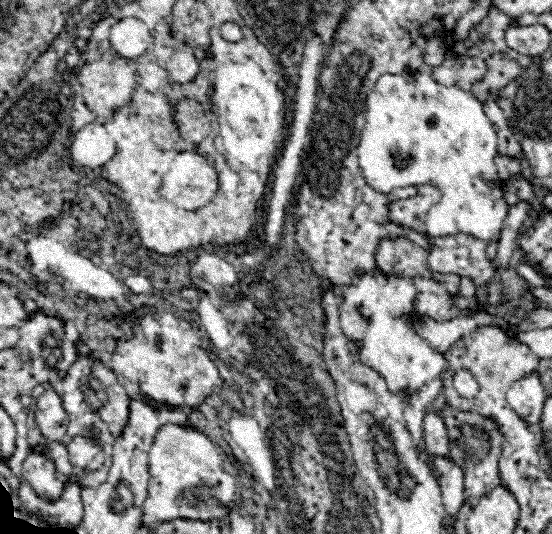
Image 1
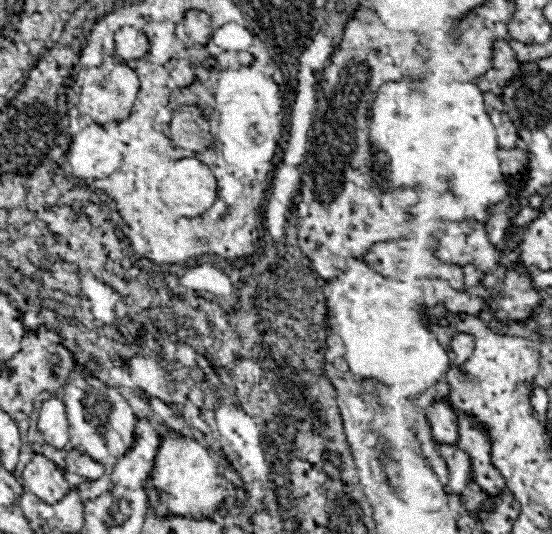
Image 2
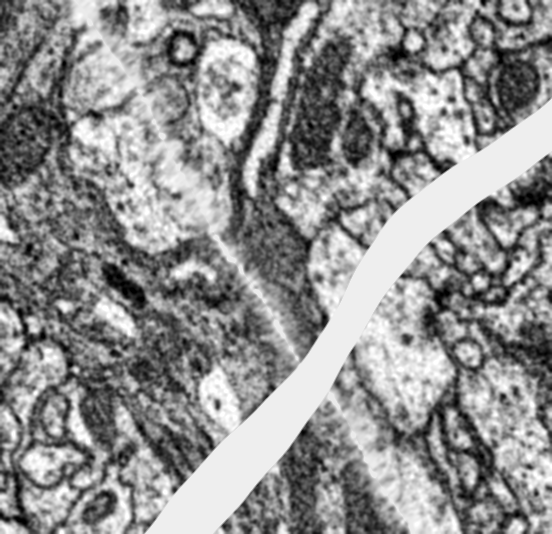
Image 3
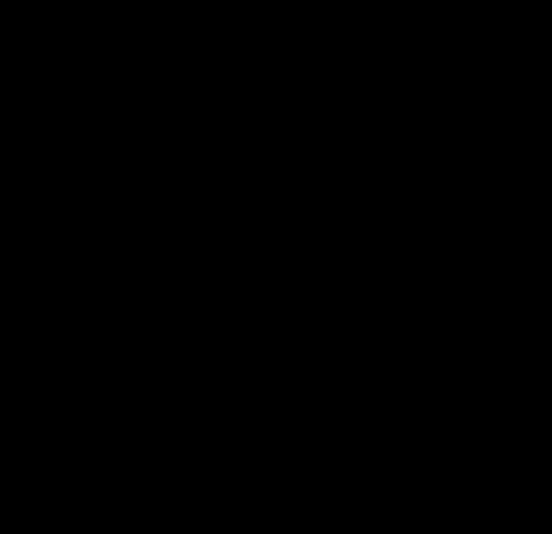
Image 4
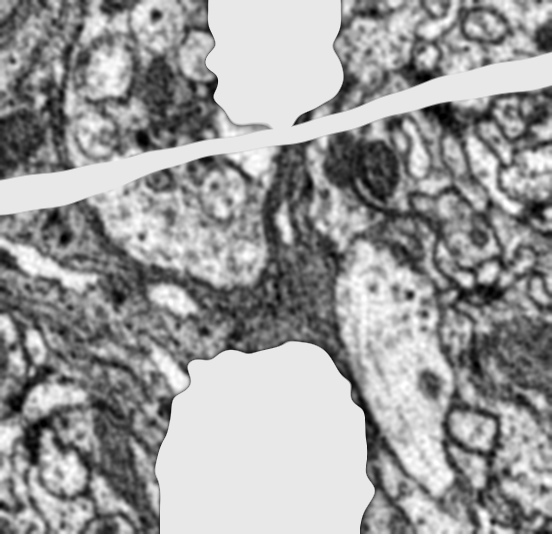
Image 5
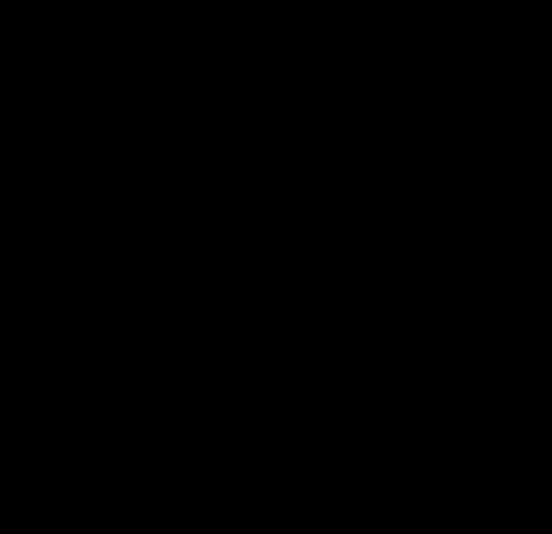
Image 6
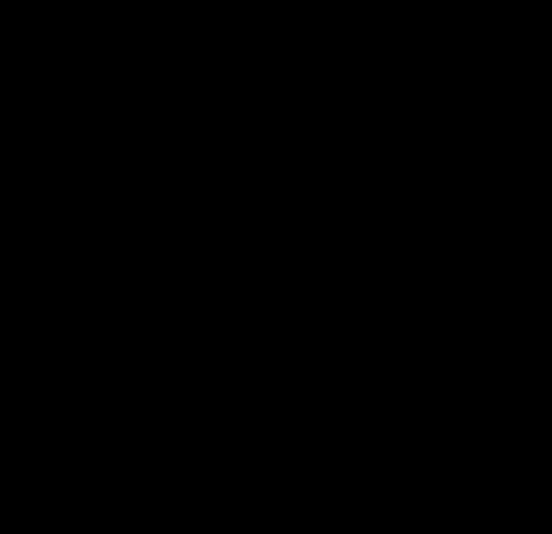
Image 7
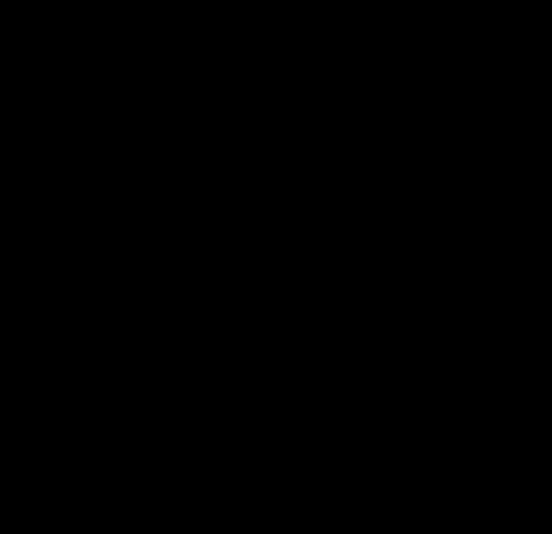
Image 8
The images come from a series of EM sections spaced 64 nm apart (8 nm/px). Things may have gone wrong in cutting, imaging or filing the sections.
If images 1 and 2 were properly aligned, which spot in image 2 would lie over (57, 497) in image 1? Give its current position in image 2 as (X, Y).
(57, 504)

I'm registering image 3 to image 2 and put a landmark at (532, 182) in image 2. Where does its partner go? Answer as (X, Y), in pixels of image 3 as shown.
(542, 196)

